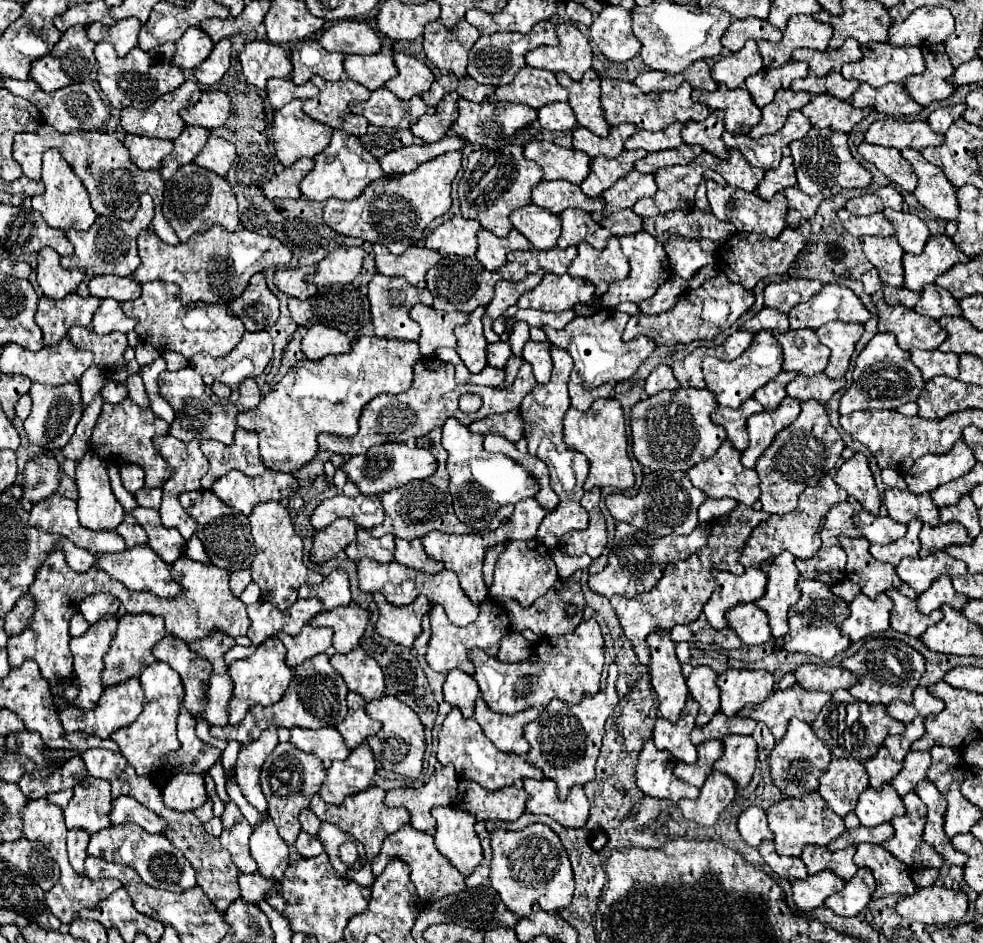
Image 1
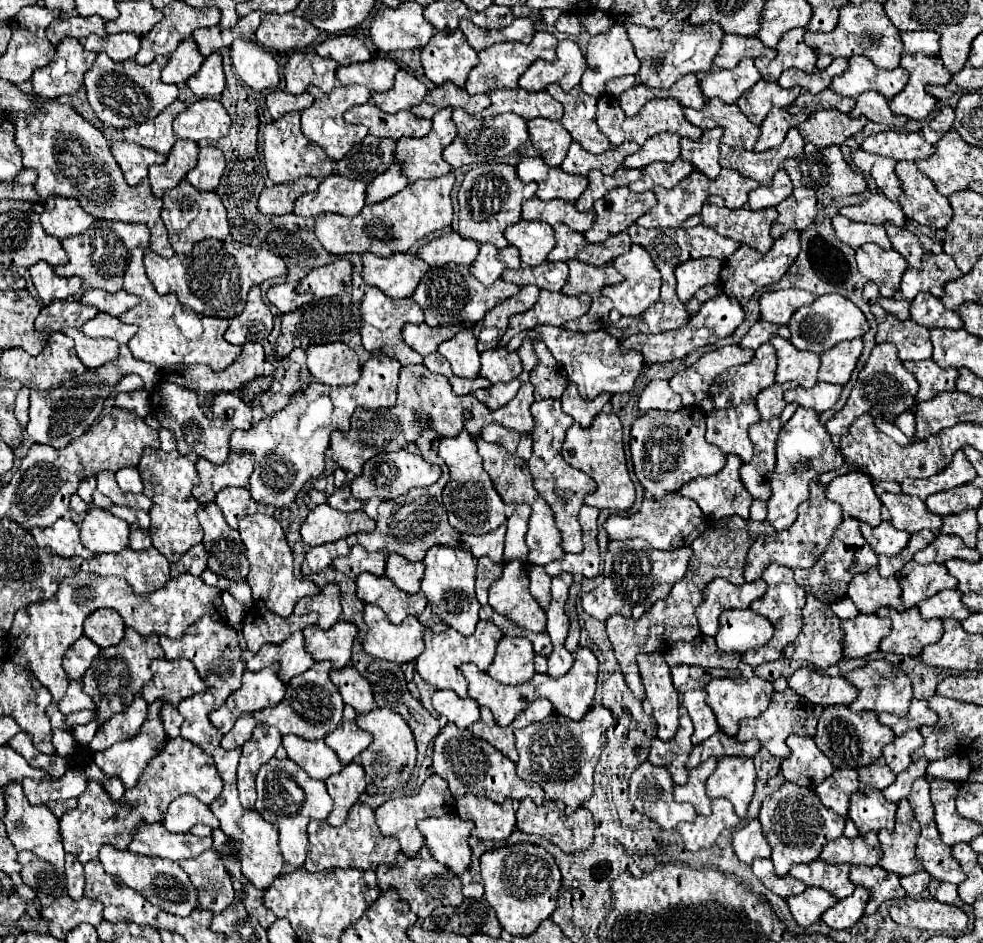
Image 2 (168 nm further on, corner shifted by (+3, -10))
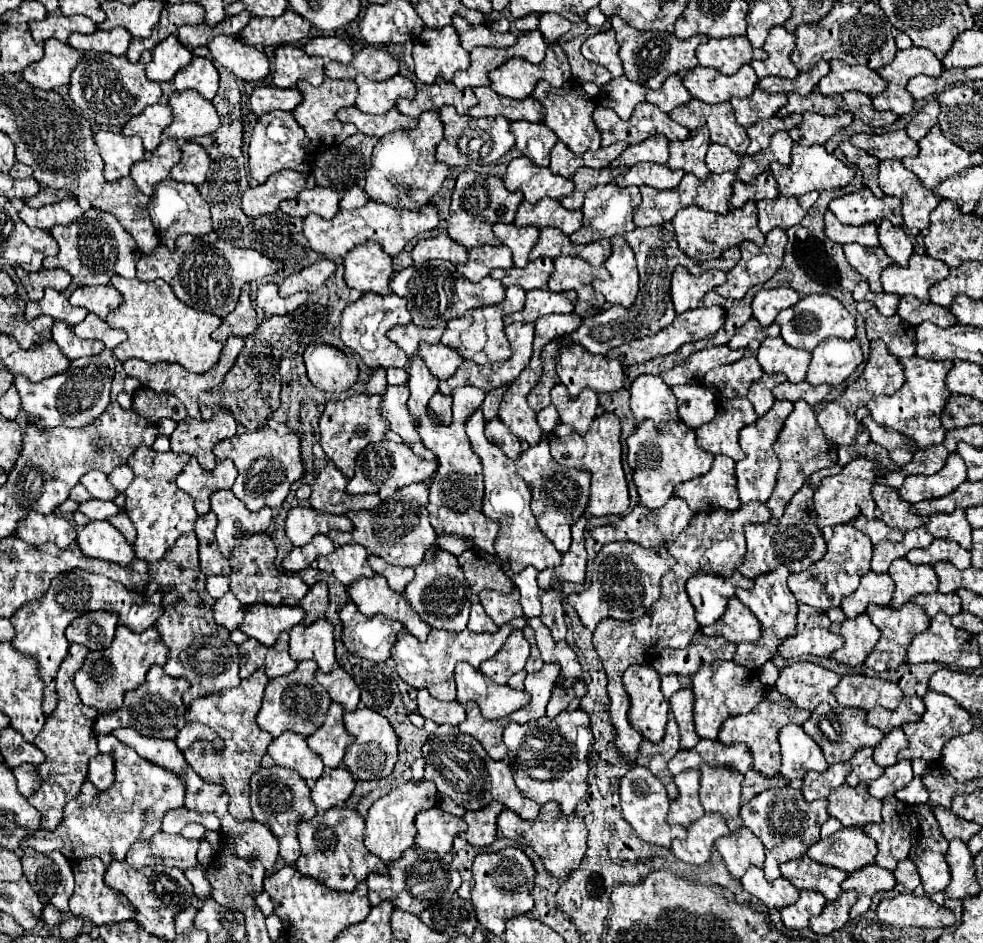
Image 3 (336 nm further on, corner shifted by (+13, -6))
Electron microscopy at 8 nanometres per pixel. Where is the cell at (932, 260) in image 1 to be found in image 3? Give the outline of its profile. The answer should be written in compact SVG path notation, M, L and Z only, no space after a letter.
M913 255L907 267L899 267L897 263L889 265L883 275L883 291L899 297L913 295L923 303L929 303L929 287L943 281L949 275L949 267L933 259L929 255Z

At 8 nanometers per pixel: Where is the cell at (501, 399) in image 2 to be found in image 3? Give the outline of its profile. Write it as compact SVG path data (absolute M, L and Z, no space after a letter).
M475 411L471 415L471 421L467 421L467 435L471 439L473 451L483 461L485 497L483 497L481 511L483 511L485 517L499 523L499 535L497 535L497 541L495 541L497 557L501 559L501 563L509 563L509 573L513 573L513 575L523 571L527 565L533 565L537 571L557 567L561 563L561 553L555 551L555 545L537 527L537 519L535 519L535 515L531 513L531 507L529 507L531 491L529 491L527 483L523 483L523 479L517 475L515 463L511 459L507 459L507 455L503 455L499 451L499 447L495 447L483 435L483 427L485 427L483 413Z

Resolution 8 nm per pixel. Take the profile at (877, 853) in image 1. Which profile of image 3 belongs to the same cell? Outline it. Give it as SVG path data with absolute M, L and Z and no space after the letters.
M867 865L867 867L861 867L859 871L849 873L849 877L841 883L841 889L843 891L853 889L859 893L859 901L849 911L851 919L859 917L861 913L865 913L869 909L871 901L865 901L865 899L871 899L879 891L891 891L893 887L895 887L893 873L885 871L883 867L877 867L877 865Z

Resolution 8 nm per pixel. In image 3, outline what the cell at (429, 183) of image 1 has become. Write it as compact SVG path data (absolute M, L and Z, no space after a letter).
M367 203L365 207L351 209L351 211L339 211L333 219L321 219L319 215L307 215L303 221L303 233L309 241L309 247L321 255L327 257L343 257L347 251L351 251L355 245L361 245L365 241L377 241L383 251L389 257L395 257L403 251L403 247L419 233L435 229L439 225L437 209L429 203L423 207L423 211L397 211L395 207L387 207L383 203Z

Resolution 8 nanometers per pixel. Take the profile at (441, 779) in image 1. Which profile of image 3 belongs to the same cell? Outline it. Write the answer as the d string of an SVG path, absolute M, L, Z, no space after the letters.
M409 781L397 789L393 789L389 795L377 799L367 815L365 821L365 847L377 855L383 863L391 863L401 857L405 849L409 849L415 841L417 829L415 829L415 815L423 809L431 809L439 803L439 793L435 791L435 783L429 781Z

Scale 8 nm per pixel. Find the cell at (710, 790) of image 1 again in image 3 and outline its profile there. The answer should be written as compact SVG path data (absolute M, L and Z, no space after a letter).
M703 815L703 819L699 819L699 823L693 823L691 827L687 827L685 841L675 839L675 843L671 845L671 851L683 863L703 865L711 857L713 843L719 837L725 837L729 833L731 831L729 831L727 823L723 823L721 815Z

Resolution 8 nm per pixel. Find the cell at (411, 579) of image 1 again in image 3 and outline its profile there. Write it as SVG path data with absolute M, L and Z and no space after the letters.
M383 575L355 581L355 585L349 587L349 597L363 615L385 615L393 621L399 621L419 641L427 639L431 631L431 627L421 621L421 617L407 603L407 599L389 589Z

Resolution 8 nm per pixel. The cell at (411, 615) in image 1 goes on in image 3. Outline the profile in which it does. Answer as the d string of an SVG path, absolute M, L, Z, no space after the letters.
M351 601L341 609L339 617L343 623L343 645L353 655L369 661L387 661L391 657L389 651L403 629L401 623L381 615L365 617Z

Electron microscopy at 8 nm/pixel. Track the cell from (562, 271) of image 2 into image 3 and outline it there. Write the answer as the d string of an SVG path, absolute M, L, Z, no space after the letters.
M539 257L537 261L531 261L523 269L517 269L517 267L495 269L495 271L491 271L491 277L499 279L503 283L503 287L517 285L525 291L531 291L531 289L537 289L537 287L547 289L547 279L549 279L551 271L553 271L553 259Z

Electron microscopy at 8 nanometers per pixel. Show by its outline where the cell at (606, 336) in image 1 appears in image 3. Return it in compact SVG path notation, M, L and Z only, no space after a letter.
M575 343L561 347L557 375L569 389L571 399L575 399L587 387L595 393L619 391L623 387L623 365L617 359L611 361L603 355L593 355Z

